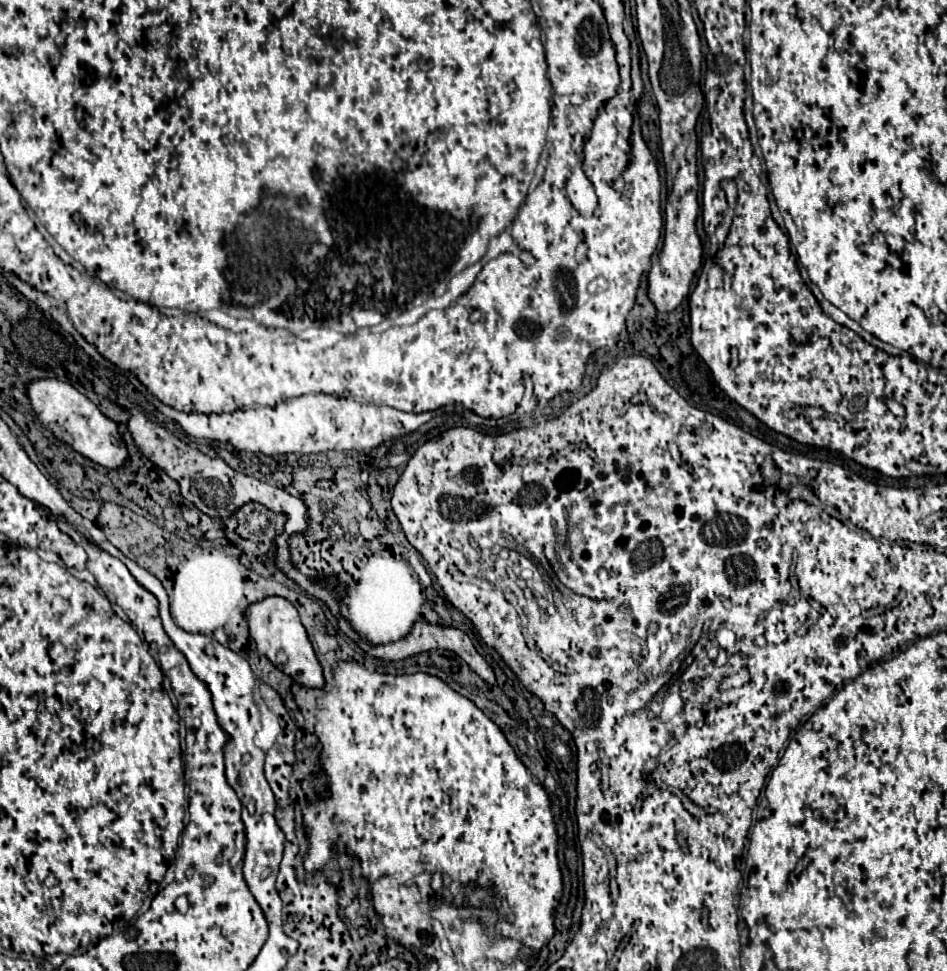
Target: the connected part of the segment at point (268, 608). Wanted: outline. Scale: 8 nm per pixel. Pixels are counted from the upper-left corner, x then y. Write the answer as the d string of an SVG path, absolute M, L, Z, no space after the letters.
M264 598L248 608L246 620L250 624L250 636L254 638L258 652L264 654L276 668L280 668L286 676L306 688L322 688L324 686L324 672L314 654L312 642L300 622L298 610L284 598Z

